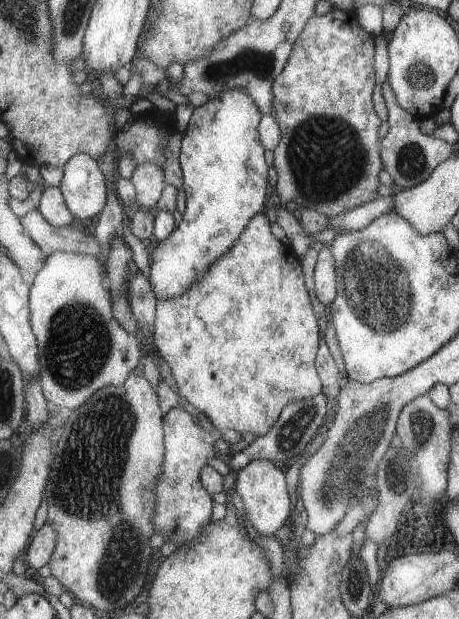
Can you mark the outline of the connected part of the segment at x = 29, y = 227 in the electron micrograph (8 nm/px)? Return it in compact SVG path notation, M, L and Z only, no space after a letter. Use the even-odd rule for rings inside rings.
M38 207L26 212L21 217L25 234L31 237L44 251L48 258L55 252L92 254L100 253L100 245L96 241L96 235L75 229L74 227L55 227L39 211Z

